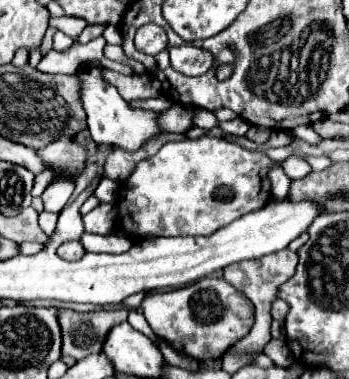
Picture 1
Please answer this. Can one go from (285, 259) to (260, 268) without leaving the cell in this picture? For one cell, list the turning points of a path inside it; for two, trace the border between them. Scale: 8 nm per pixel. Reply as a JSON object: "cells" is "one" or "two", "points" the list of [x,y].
{"cells":"one","points":[[272,264]]}

